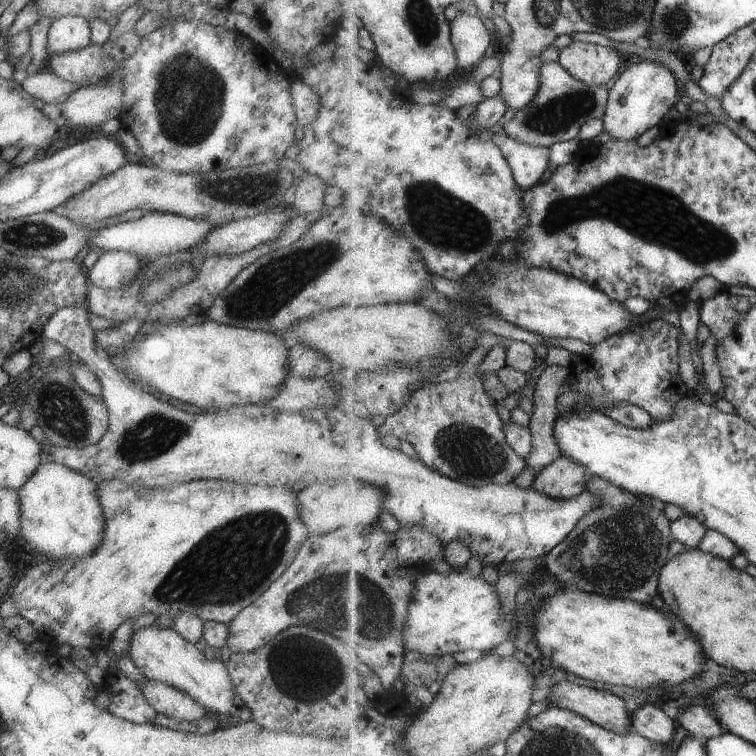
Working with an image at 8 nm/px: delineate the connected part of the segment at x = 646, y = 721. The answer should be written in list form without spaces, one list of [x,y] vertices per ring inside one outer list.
[[[647,704],[647,706],[637,709],[634,714],[633,732],[642,735],[651,742],[663,745],[673,743],[674,734],[677,732],[675,730],[677,730],[679,723],[667,712],[653,704]]]

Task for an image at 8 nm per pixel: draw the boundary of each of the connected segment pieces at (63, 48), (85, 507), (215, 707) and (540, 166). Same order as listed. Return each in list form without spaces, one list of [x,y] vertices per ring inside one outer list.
[[[66,15],[51,22],[51,27],[47,32],[48,54],[81,50],[90,44],[90,28],[85,18]]]
[[[46,459],[17,490],[21,532],[29,550],[39,552],[46,560],[87,558],[99,548],[103,538],[103,510],[99,506],[97,486],[85,474]]]
[[[152,624],[133,631],[129,638],[129,650],[125,654],[145,679],[163,682],[175,690],[181,690],[208,715],[230,714],[243,722],[252,721],[249,710],[235,694],[224,663],[217,656],[207,660],[203,652],[195,648],[194,643],[181,638],[173,628],[159,628]]]
[[[469,115],[463,122],[475,132],[479,133],[485,129],[493,132],[493,142],[506,156],[507,163],[514,171],[515,182],[521,189],[534,188],[537,182],[543,178],[543,174],[547,172],[549,156],[551,156],[549,147],[531,146],[531,144],[519,142],[515,136],[505,132],[503,126],[499,126],[499,124],[483,128],[472,115]]]

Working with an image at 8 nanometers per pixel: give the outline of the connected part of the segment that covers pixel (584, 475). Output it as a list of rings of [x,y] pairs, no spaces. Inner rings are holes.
[[[563,455],[537,473],[530,487],[551,498],[571,499],[586,492],[590,475],[587,467]]]

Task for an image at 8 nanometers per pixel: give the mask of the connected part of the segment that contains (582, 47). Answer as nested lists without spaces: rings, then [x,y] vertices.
[[[577,41],[563,48],[558,60],[575,78],[593,85],[606,85],[624,61],[627,59],[613,47]]]

